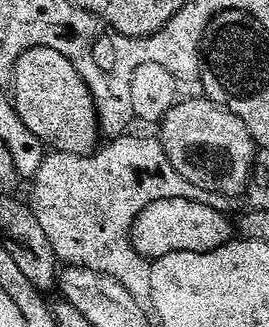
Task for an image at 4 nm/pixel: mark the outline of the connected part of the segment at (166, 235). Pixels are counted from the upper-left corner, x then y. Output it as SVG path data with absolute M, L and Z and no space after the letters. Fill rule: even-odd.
M164 197L155 199L155 203L147 203L143 211L133 220L133 226L129 232L131 243L135 251L141 257L156 259L167 255L171 251L215 251L215 247L223 247L229 241L234 240L235 225L228 212L221 212L216 204L208 206L195 199L183 199L182 197Z

